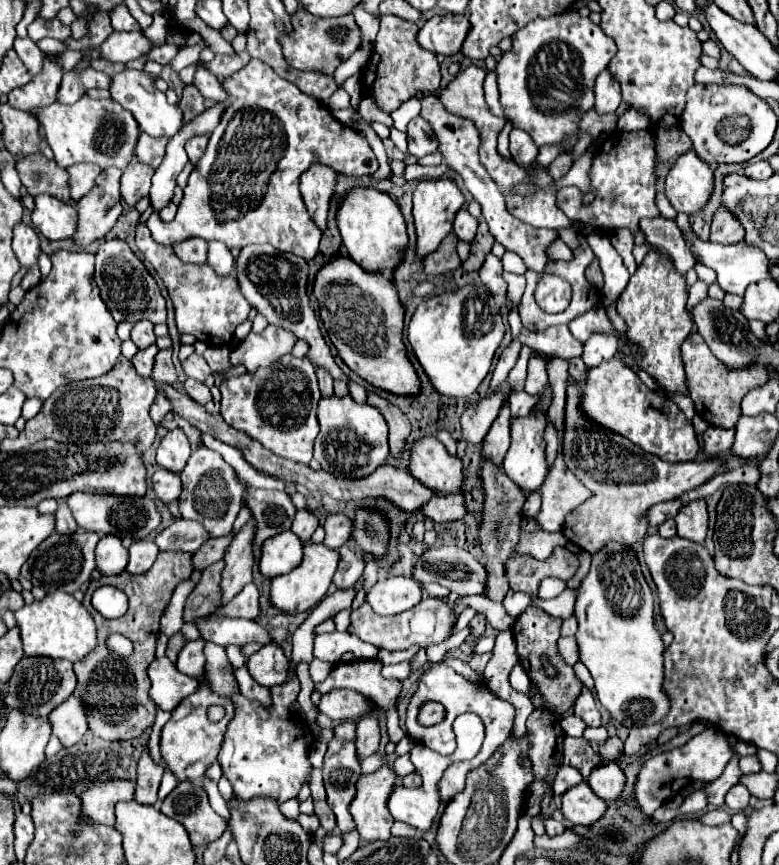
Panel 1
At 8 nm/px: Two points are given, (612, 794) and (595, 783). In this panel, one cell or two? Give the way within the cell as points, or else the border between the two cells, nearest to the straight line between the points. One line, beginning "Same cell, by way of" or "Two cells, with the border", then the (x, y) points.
Same cell, by way of (604, 790)

